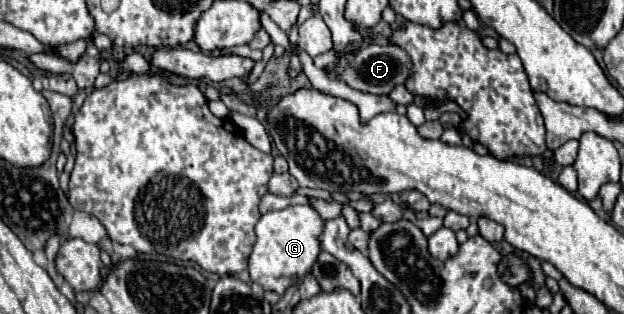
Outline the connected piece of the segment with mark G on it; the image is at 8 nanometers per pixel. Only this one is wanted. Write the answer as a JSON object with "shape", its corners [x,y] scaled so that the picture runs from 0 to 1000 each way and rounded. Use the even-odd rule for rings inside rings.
{"shape":[[[460,656],[454,669],[421,682],[409,720],[412,771],[399,815],[402,892],[425,924],[441,924],[444,936],[454,936],[460,911],[479,898],[505,841],[508,809],[514,803],[514,726],[518,701],[498,656]]]}

